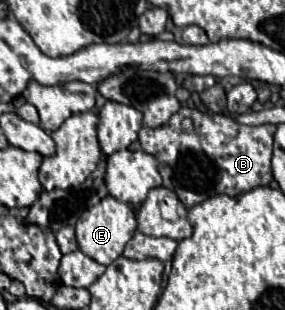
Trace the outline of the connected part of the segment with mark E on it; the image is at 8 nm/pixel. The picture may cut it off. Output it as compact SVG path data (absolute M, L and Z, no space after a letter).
M105 196L99 204L95 204L93 208L87 208L75 224L79 250L103 266L109 266L115 258L123 254L123 248L131 240L135 230L137 230L137 220L135 220L133 210L125 202L119 202L111 196Z

